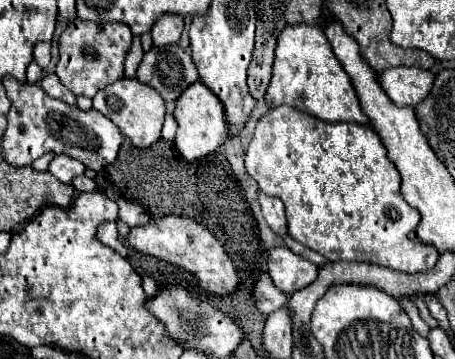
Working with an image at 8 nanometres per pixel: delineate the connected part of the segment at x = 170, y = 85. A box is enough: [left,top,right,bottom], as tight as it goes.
[135,44,199,100]

